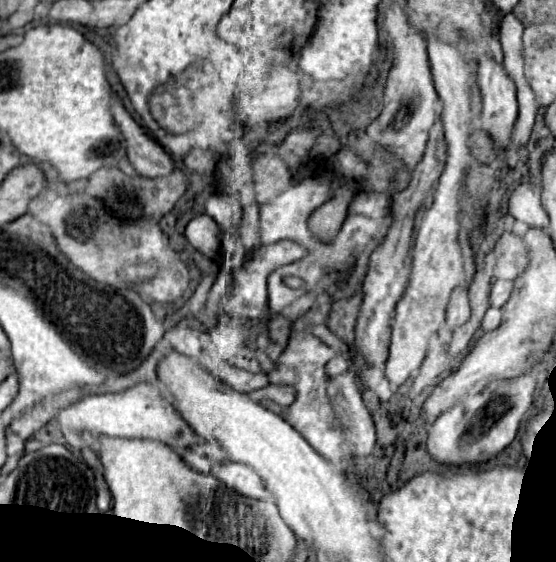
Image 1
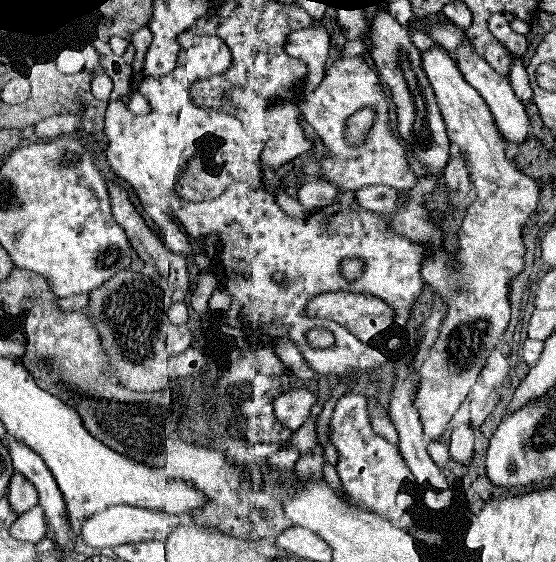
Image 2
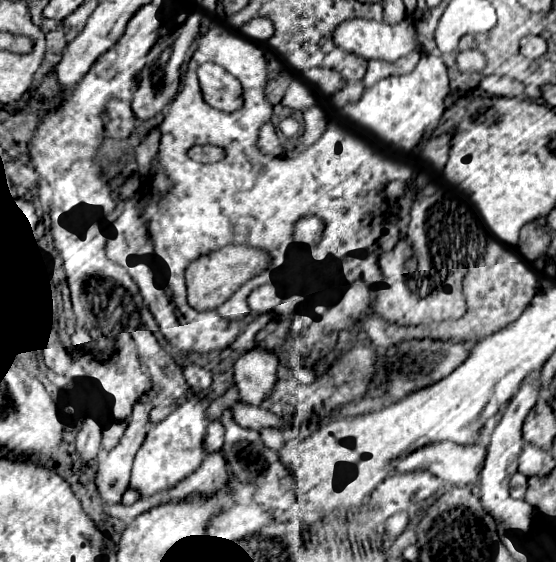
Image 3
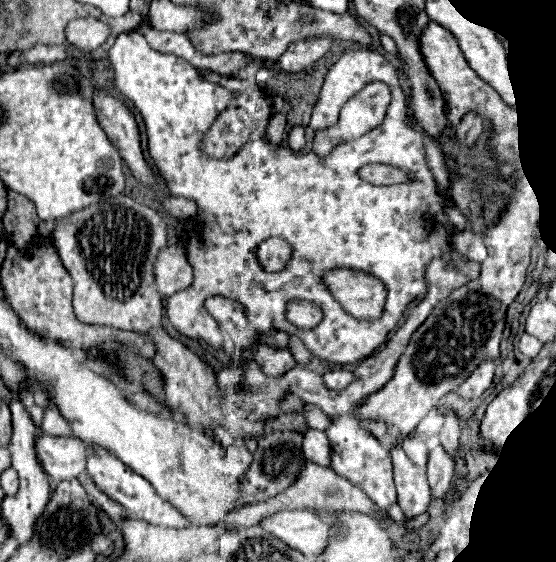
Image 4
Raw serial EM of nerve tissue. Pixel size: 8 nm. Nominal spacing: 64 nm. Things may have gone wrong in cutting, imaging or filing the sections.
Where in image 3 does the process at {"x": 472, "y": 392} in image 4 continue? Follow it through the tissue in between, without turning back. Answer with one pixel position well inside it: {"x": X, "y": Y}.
{"x": 53, "y": 354}

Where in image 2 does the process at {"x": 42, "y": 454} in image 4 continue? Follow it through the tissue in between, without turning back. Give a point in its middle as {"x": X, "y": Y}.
{"x": 119, "y": 525}

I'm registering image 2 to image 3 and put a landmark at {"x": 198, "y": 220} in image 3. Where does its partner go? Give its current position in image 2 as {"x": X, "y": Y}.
{"x": 387, "y": 260}

